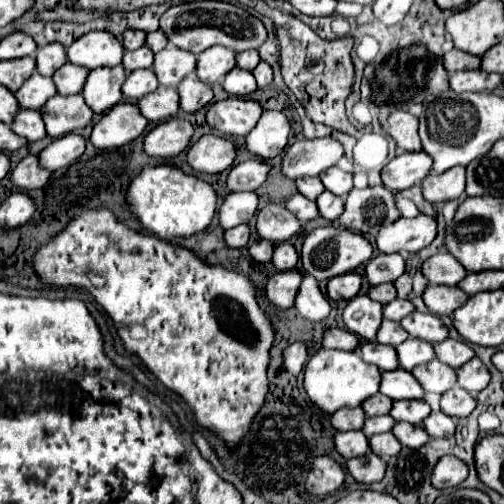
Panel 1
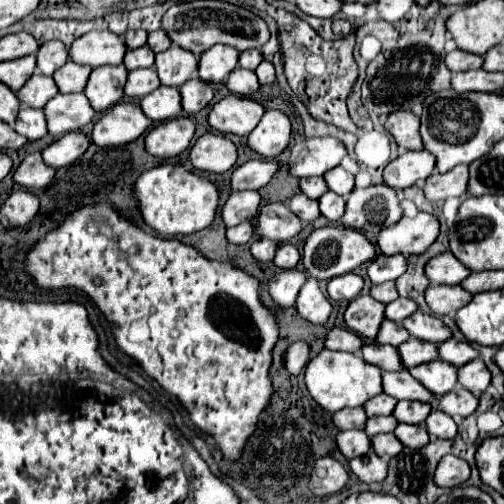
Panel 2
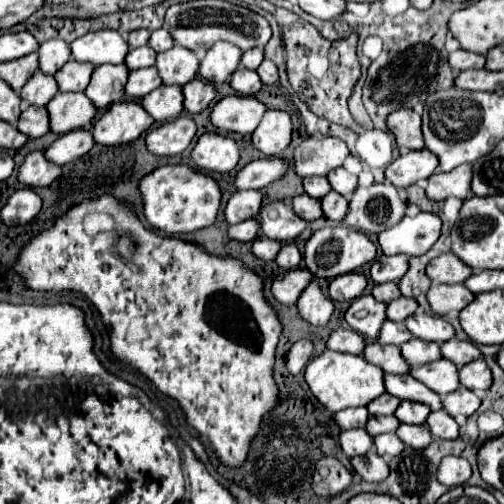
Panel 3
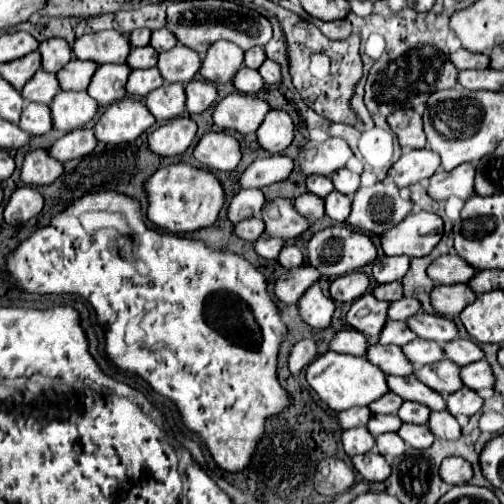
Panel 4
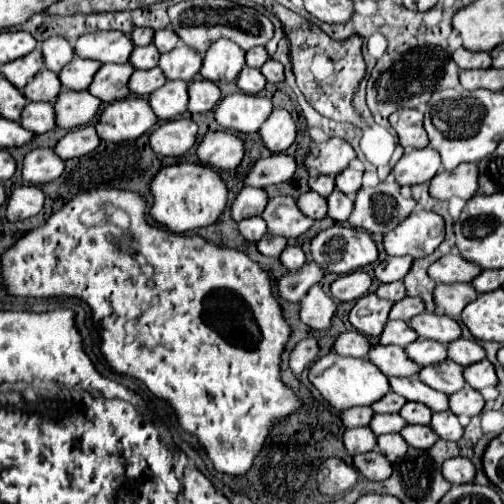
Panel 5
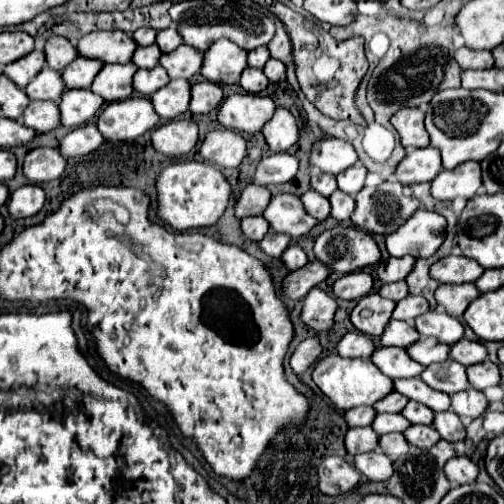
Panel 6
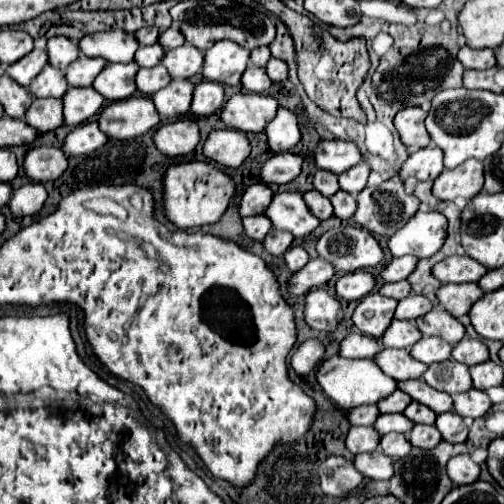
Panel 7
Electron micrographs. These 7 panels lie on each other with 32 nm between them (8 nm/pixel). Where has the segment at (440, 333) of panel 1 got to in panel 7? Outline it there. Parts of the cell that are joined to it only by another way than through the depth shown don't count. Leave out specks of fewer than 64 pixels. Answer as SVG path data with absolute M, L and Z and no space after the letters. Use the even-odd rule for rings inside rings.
M434 308L426 316L420 316L416 326L424 336L438 336L450 344L458 344L466 336L466 328L442 308Z

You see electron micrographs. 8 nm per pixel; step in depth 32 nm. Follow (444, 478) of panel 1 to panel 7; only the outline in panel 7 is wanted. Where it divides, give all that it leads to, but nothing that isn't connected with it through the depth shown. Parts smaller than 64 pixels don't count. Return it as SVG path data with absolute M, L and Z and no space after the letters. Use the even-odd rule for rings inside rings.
M460 454L460 456L454 456L450 462L448 462L448 476L450 480L454 482L454 486L460 486L460 484L472 484L478 480L480 476L480 464L476 464L468 454Z

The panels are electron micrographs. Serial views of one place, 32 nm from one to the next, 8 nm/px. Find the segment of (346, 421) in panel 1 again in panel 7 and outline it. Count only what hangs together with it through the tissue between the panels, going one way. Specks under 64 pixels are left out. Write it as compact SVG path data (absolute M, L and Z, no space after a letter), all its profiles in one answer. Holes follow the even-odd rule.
M374 404L358 406L348 412L348 420L352 426L372 426L378 416L380 416L380 410Z

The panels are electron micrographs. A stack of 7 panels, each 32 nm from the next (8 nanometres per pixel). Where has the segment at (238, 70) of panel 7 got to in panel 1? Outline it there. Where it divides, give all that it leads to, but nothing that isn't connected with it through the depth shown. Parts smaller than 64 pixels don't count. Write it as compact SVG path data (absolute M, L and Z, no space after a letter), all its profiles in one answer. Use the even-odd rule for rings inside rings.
M212 46L198 56L196 74L204 84L216 84L232 68L236 68L236 52L224 46Z

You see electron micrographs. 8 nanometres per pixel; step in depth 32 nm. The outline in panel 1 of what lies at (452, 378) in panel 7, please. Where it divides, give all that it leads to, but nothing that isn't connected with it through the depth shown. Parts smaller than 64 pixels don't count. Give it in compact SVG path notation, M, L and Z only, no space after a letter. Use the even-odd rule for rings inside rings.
M430 360L426 364L420 364L412 370L412 376L420 382L420 386L426 392L444 394L456 384L456 370L448 364L442 364L440 360Z

